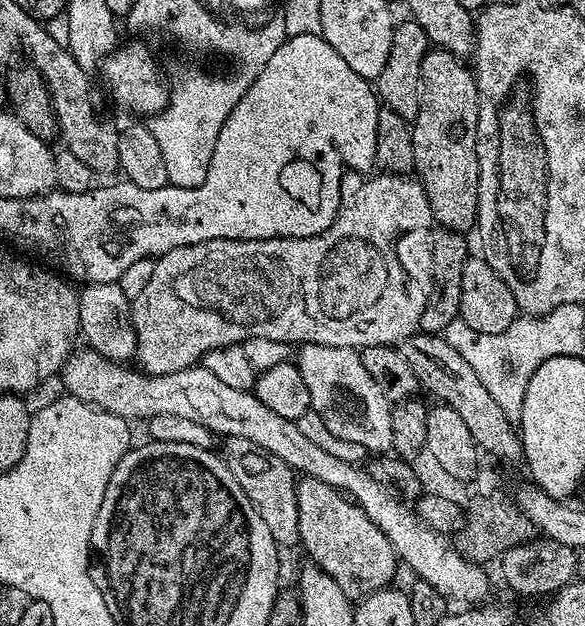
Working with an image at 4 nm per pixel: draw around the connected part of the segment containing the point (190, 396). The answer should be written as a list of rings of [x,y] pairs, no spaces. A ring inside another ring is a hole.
[[[91,347],[83,348],[77,348],[69,353],[62,370],[64,385],[68,388],[65,390],[79,401],[85,401],[88,405],[94,405],[97,409],[104,409],[125,419],[178,415],[190,419],[191,422],[200,423],[221,438],[250,439],[250,443],[266,447],[270,455],[278,455],[282,463],[299,471],[303,476],[318,479],[351,497],[386,535],[386,539],[390,539],[397,558],[403,564],[405,561],[416,572],[415,576],[419,580],[430,583],[432,587],[438,587],[444,598],[453,602],[456,600],[480,603],[488,597],[488,577],[484,574],[483,564],[468,561],[463,557],[445,534],[426,524],[417,515],[415,508],[409,507],[401,498],[395,497],[387,485],[378,483],[368,474],[367,468],[360,466],[359,469],[359,464],[338,459],[338,455],[330,455],[330,451],[325,451],[323,447],[318,447],[318,443],[306,439],[306,435],[298,431],[295,421],[282,419],[282,415],[270,411],[270,407],[266,407],[266,403],[262,403],[262,399],[258,399],[255,392],[221,383],[200,363],[182,371],[153,377],[135,368],[124,369],[128,367],[109,361]]]

